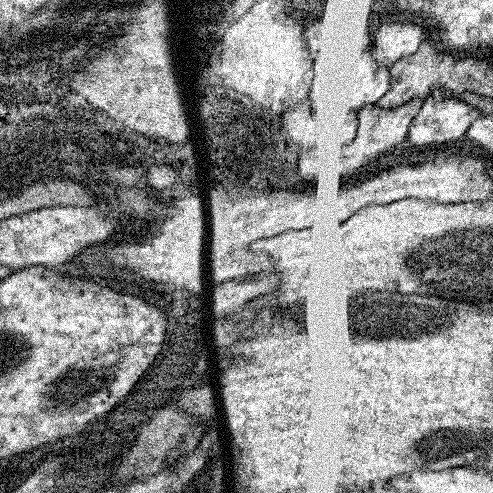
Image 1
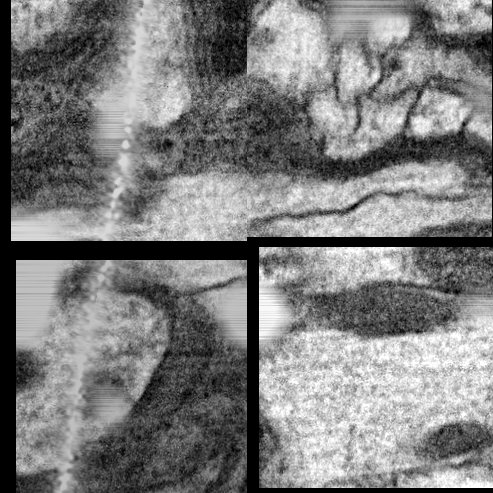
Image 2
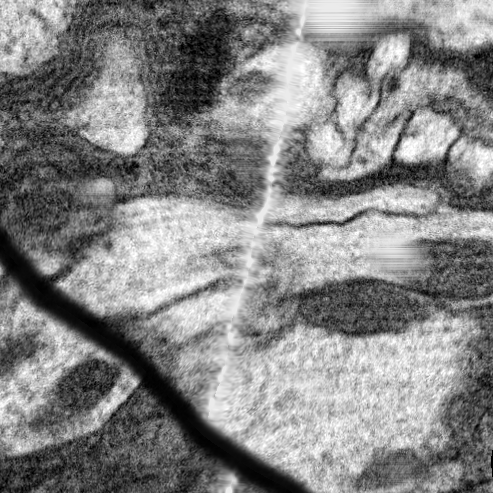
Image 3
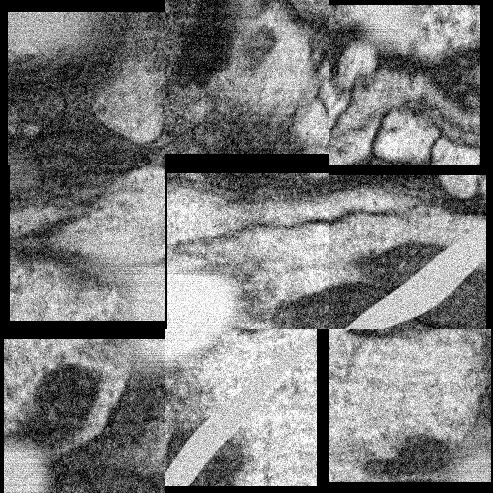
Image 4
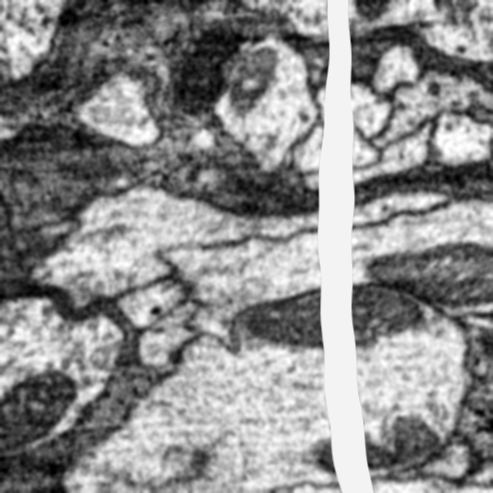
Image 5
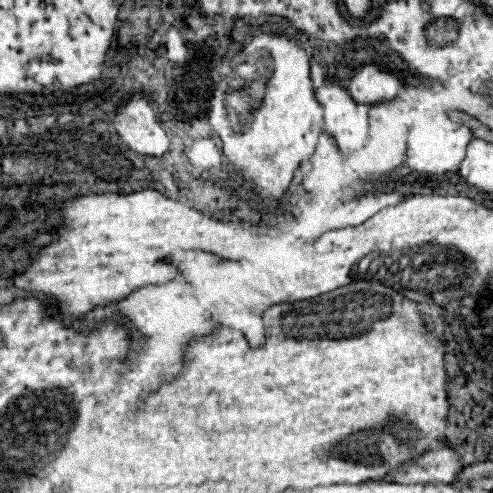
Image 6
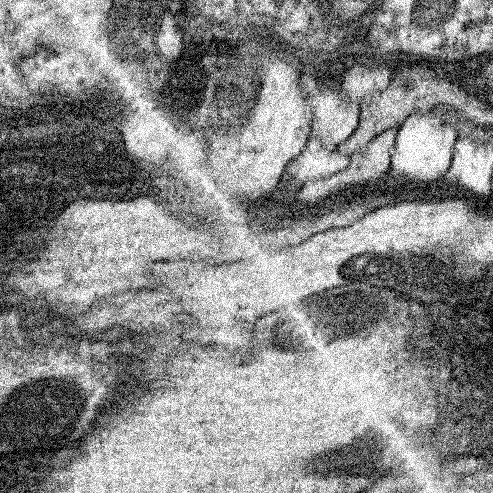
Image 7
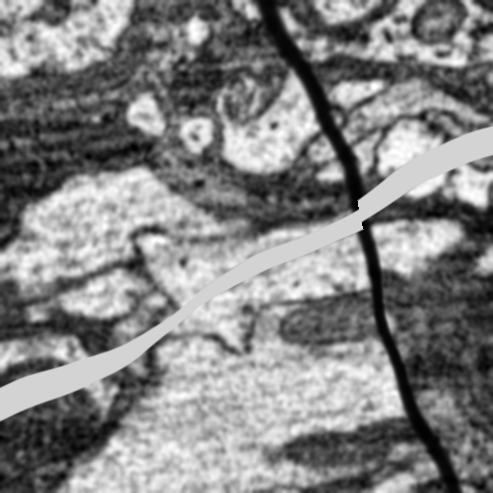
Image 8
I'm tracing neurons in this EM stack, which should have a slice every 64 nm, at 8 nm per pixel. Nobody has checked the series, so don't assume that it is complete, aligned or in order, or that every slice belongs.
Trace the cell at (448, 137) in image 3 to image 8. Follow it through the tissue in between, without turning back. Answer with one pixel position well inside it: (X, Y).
(411, 150)

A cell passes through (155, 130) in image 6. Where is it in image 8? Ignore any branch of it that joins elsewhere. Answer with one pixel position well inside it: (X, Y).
(145, 111)

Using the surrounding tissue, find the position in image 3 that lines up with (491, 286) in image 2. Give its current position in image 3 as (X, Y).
(469, 288)

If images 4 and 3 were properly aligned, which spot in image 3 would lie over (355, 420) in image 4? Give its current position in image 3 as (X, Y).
(336, 434)

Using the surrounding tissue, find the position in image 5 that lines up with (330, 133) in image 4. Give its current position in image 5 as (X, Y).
(380, 136)

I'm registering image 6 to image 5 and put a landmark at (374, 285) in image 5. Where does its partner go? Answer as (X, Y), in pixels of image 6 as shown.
(362, 282)

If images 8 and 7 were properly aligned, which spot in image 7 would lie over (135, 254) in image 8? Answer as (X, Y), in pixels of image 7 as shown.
(143, 279)

